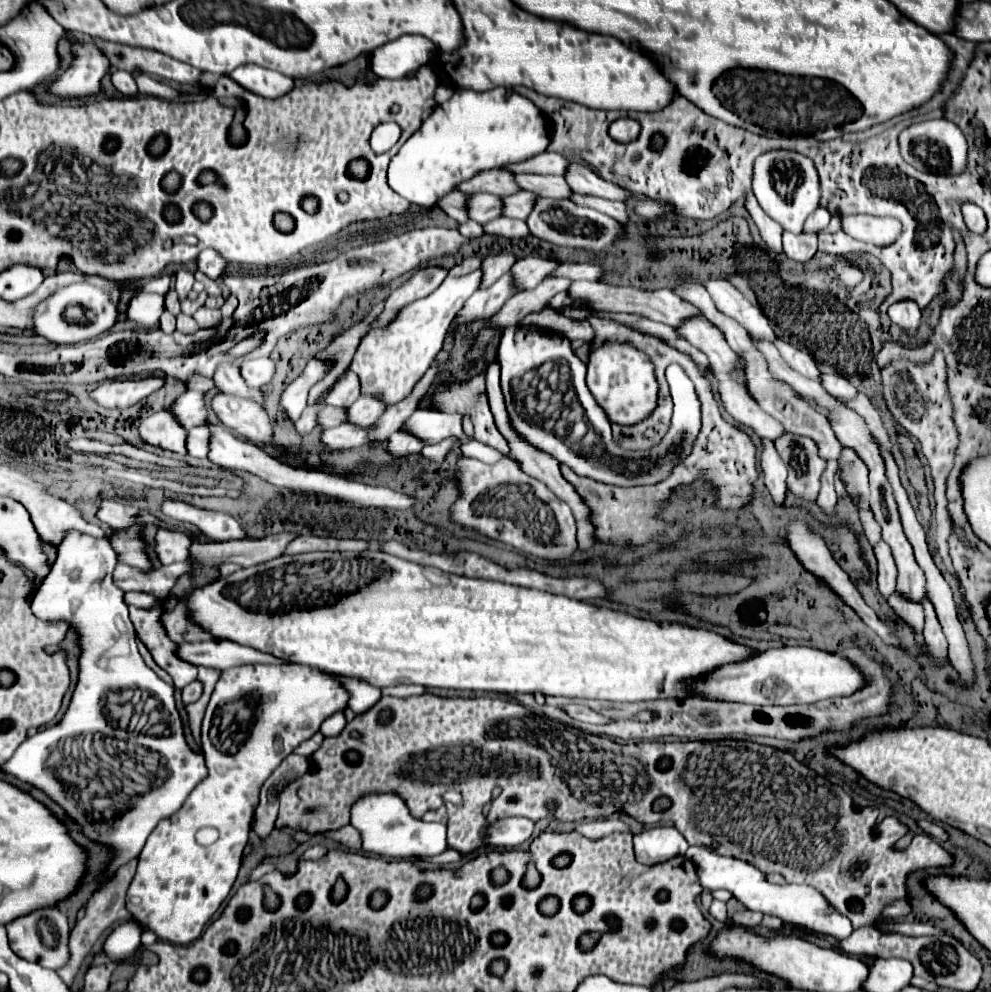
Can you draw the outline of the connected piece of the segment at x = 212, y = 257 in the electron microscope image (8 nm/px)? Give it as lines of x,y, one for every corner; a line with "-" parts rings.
204,250
198,256
198,270
204,272
212,280
218,280
224,274
226,266
228,266
228,262
224,258
220,258
220,254
214,250

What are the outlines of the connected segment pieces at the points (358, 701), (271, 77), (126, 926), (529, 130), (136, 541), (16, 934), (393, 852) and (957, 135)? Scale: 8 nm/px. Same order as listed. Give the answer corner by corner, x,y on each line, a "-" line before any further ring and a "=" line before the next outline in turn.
342,680
342,684
346,684
346,690
352,694
348,708
352,708
354,714
366,712
370,706
374,706
380,700
382,692
378,692
378,688
362,684
360,680
=
244,64
230,74
242,88
262,96
262,98
280,98
292,90
294,80
282,76
280,72
270,72
266,68
258,68
256,64
=
131,919
111,932
103,945
103,950
112,960
118,962
130,956
140,946
140,936
142,936
142,928
=
506,88
490,92
454,90
454,96
440,104
390,160
388,184
410,204
428,210
474,174
544,152
548,138
546,116
530,100
516,96
516,92
=
130,528
130,532
116,532
110,542
120,562
126,562
136,568
152,568
150,558
146,554
144,540
140,538
142,528
=
56,906
38,908
38,910
32,910
26,916
18,916
16,920
6,924
6,930
8,930
10,948
16,956
20,956
28,962
36,962
36,964
40,964
44,968
50,968
50,970
58,970
66,964
70,928
68,928
66,916
=
368,794
352,806
352,826
362,836
362,850
388,856
388,858
412,858
412,856
438,856
446,844
446,826
436,822
422,822
410,816
406,804
396,794
=
946,118
924,120
924,122
910,124
906,130
902,130
898,134
898,146
900,146
902,158
910,166
914,166
914,168
918,168
922,172
930,172
930,174
958,174
966,166
966,148
968,148
966,138
962,136
960,128
954,126

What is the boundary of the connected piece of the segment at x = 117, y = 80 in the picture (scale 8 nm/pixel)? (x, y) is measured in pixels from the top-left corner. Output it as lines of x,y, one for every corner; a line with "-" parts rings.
116,70
112,74
112,84
116,86
116,90
124,96
136,96
138,94
138,88
136,88
136,82
134,82
134,76
130,72
124,72
124,70

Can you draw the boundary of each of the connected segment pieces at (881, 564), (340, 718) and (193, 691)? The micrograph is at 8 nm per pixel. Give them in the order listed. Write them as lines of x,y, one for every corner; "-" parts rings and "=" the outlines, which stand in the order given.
884,542
878,544
876,560
878,560
878,592
888,600
896,586
896,568
894,558
890,556
890,548
886,548
=
338,712
338,714
330,716
330,718
322,724
320,732
322,732
324,736
336,736
336,734
340,734
340,732
342,732
342,728
344,728
344,726
346,726
346,718
344,718
344,714
342,714
342,712
=
194,680
192,684
188,684
188,686
182,690
182,704
184,704
184,706
186,706
186,704
192,704
194,700
198,700
200,692
202,692
202,684
198,684
198,680

